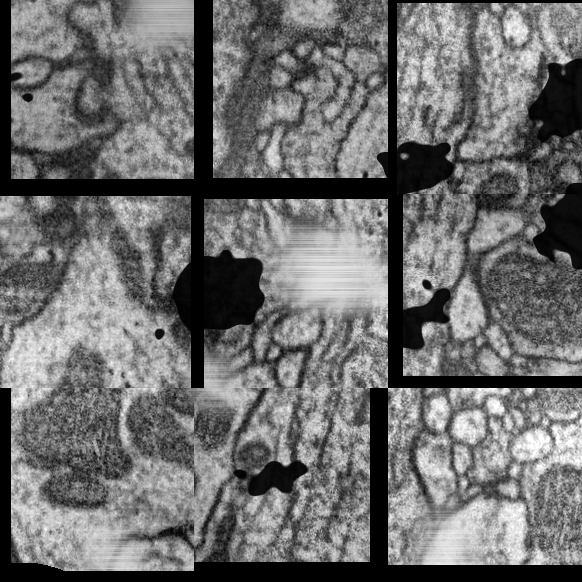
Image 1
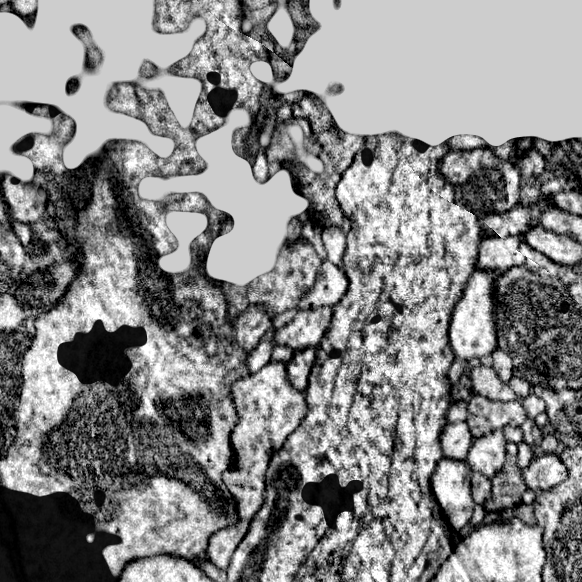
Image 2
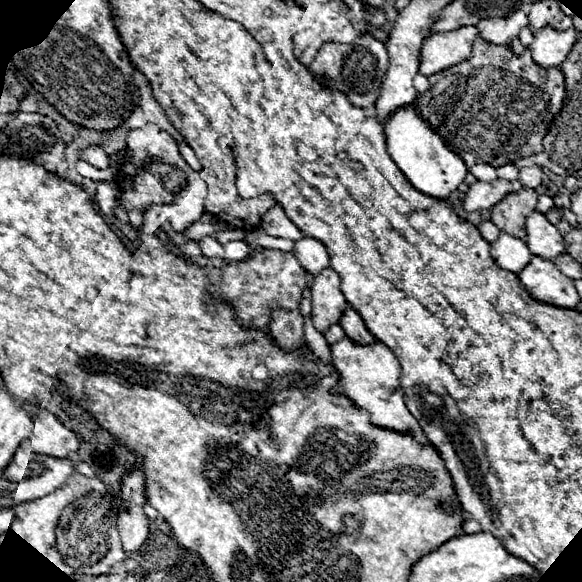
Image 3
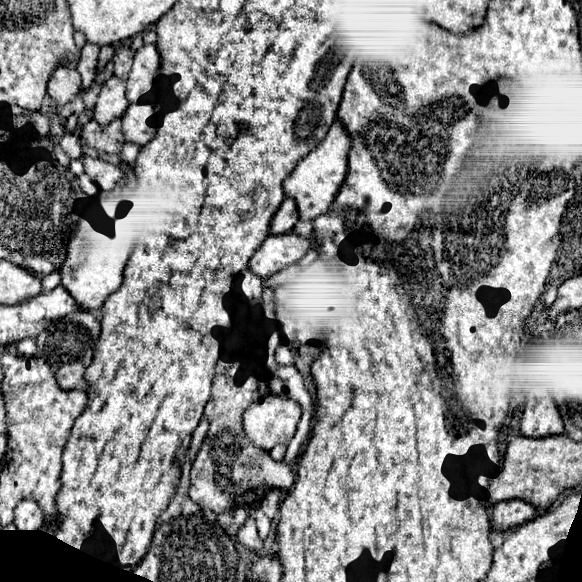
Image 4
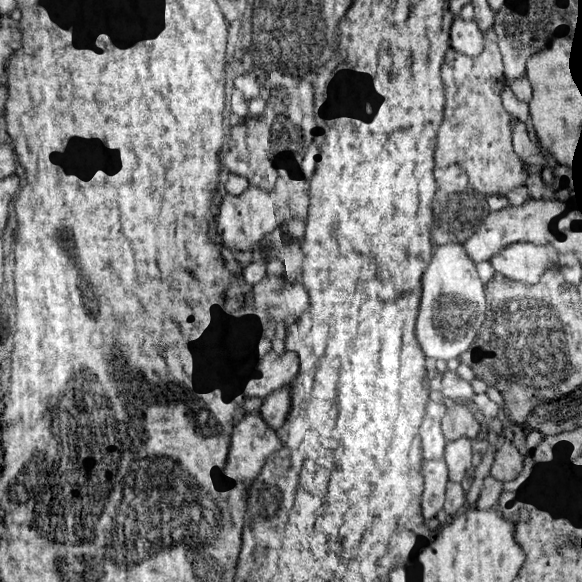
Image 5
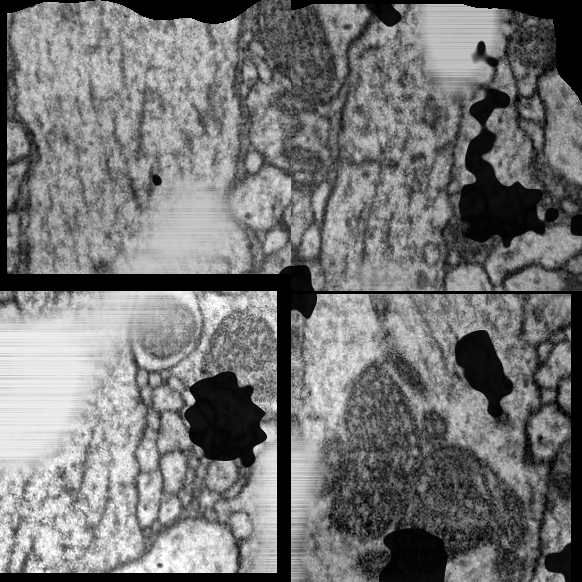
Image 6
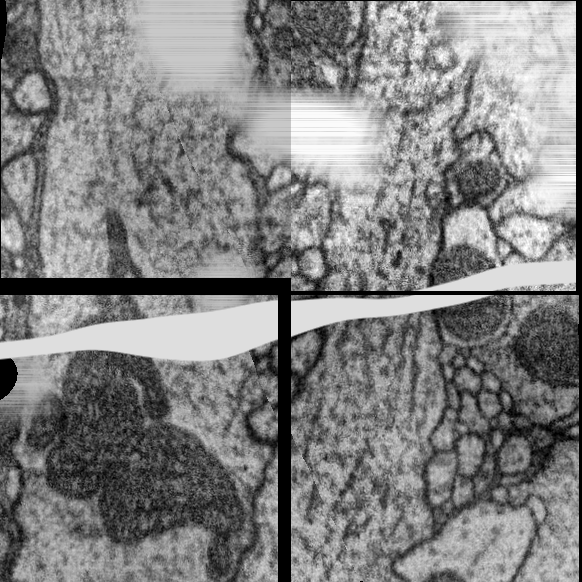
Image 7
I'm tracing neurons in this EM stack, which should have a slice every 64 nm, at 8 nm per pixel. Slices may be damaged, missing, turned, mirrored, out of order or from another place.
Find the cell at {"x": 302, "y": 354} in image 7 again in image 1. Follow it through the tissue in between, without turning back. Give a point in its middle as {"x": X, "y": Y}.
{"x": 289, "y": 371}

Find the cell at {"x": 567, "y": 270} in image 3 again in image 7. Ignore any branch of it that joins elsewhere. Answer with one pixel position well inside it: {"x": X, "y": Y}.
{"x": 463, "y": 490}

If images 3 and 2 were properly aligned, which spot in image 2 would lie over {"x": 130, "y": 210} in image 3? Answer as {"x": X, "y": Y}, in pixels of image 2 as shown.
{"x": 289, "y": 110}

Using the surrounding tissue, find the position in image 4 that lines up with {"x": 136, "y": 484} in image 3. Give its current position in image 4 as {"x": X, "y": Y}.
{"x": 537, "y": 315}

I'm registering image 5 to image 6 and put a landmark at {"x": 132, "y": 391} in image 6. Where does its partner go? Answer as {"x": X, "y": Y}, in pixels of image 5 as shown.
{"x": 419, "y": 378}

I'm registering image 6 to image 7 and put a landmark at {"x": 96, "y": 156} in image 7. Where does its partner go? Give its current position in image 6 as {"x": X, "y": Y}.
{"x": 79, "y": 205}

